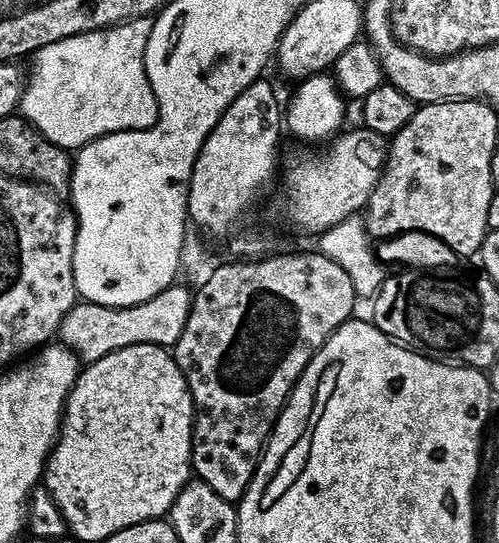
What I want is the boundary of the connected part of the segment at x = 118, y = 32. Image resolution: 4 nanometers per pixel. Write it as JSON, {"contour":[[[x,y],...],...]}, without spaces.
{"contour":[[[141,18],[138,20],[130,20],[126,24],[118,24],[115,28],[100,28],[96,32],[87,32],[86,34],[78,34],[70,38],[62,38],[58,42],[54,42],[45,48],[39,48],[31,57],[32,73],[29,71],[26,76],[24,85],[24,94],[20,97],[18,105],[19,111],[22,113],[25,121],[36,131],[41,132],[47,140],[57,144],[59,148],[65,150],[79,150],[84,145],[96,140],[100,136],[105,136],[111,132],[125,132],[126,130],[142,130],[156,124],[157,118],[160,117],[160,107],[156,101],[154,90],[148,81],[148,75],[144,69],[144,55],[146,54],[146,42],[150,38],[150,30],[152,29],[152,20]]]}

